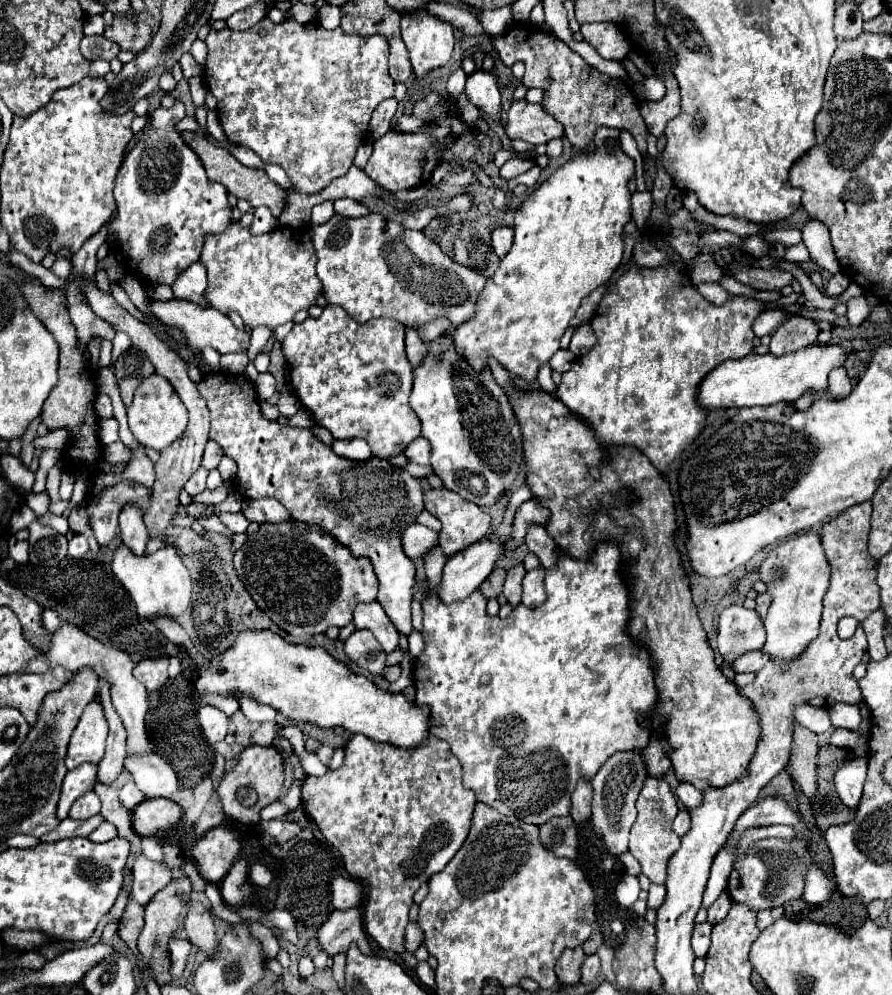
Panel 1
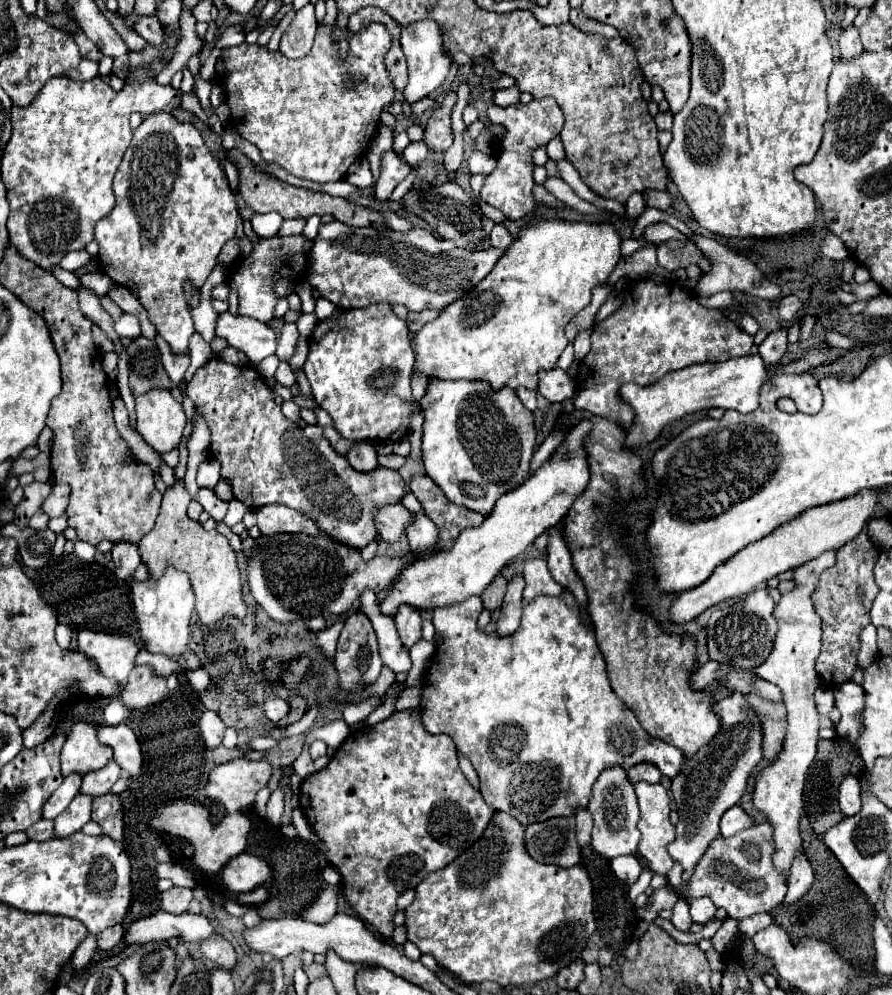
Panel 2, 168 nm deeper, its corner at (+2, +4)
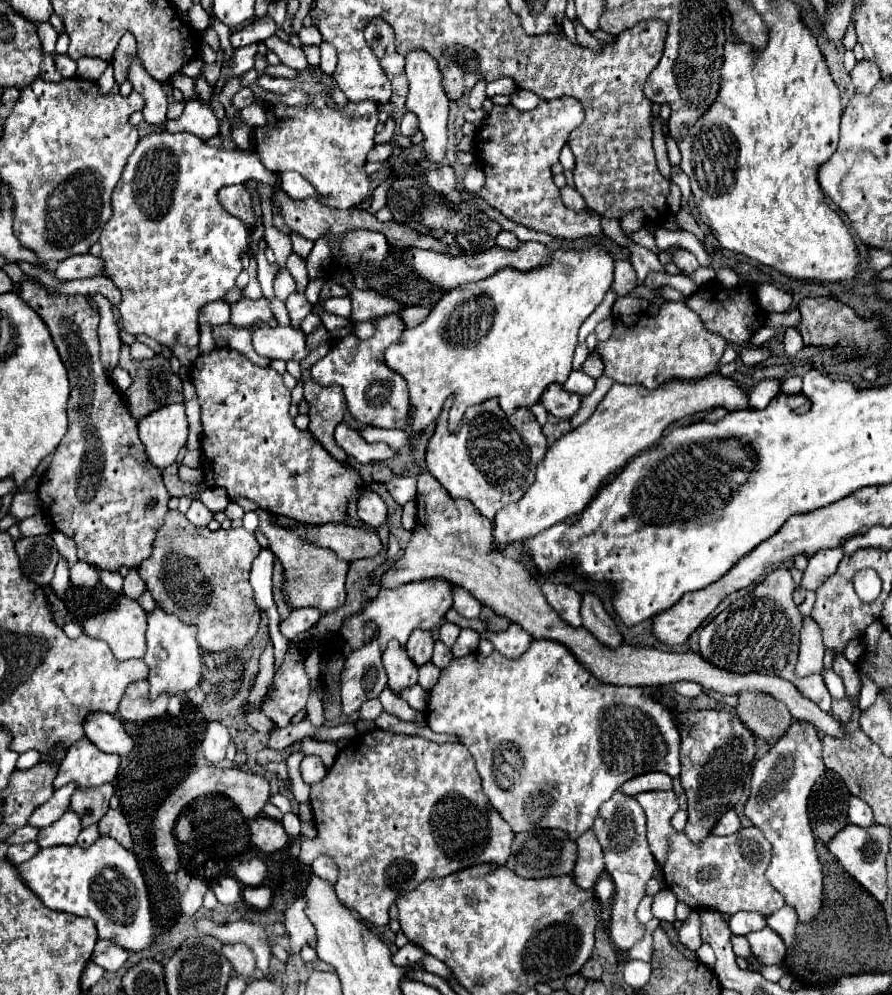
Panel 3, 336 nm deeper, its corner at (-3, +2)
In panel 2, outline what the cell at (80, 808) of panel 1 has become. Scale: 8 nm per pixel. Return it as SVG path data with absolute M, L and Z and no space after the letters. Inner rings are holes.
M78 794L70 806L54 820L54 828L58 838L62 836L70 836L74 832L78 832L88 820L90 820L90 812L92 812L92 800L86 794Z

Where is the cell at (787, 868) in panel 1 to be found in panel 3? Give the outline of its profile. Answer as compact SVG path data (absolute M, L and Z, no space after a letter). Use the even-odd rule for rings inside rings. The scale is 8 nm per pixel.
M741 828L731 836L707 836L703 842L691 842L687 834L675 832L669 838L669 852L663 864L663 878L677 900L685 900L693 910L707 908L723 914L739 910L771 916L785 906L783 896L767 882L765 870L771 860L771 846L759 828Z

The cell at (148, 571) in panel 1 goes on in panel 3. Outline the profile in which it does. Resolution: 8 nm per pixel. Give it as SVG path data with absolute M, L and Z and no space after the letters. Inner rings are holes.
M159 606L147 614L147 652L143 656L145 664L149 666L149 698L155 700L161 694L179 696L195 688L201 680L201 650L197 644L197 630L195 626L189 626L181 622L175 614L163 612Z

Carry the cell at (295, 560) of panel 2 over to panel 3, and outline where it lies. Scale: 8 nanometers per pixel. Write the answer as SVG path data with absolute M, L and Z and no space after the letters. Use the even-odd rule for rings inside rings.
M429 474L417 476L417 526L413 528L413 536L405 548L401 560L397 560L381 578L383 588L397 588L401 584L413 580L429 580L439 578L451 584L457 584L469 590L483 606L491 608L495 614L505 616L509 622L519 624L525 632L533 638L545 638L567 646L573 656L601 682L615 684L615 686L663 686L673 684L679 680L691 680L721 694L741 694L749 690L759 690L775 696L777 700L785 702L791 716L801 722L811 722L817 730L825 732L827 736L845 738L845 726L835 720L829 712L819 710L815 702L807 700L805 696L785 682L783 678L763 676L763 674L733 674L721 668L707 664L699 654L685 652L661 652L657 648L639 646L639 644L623 644L619 648L603 646L587 628L573 628L565 624L559 614L547 604L539 584L529 576L521 562L503 556L493 546L493 522L481 516L475 506L467 500L453 500L449 498L447 490Z

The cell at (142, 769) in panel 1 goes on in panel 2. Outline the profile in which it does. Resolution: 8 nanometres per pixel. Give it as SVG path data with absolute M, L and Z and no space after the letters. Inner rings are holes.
M102 726L100 740L114 750L114 760L122 770L126 770L130 776L142 774L142 748L130 726Z

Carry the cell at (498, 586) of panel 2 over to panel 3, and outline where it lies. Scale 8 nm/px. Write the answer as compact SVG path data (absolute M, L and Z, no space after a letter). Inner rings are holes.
M483 606L481 608L481 622L485 624L485 630L489 630L489 632L503 632L503 630L507 630L507 626L509 626L509 620L507 618L501 618L501 616L497 616L491 608L487 608L487 606Z

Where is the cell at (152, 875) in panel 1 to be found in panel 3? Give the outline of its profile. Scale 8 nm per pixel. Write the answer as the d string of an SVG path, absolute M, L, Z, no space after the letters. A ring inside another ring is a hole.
M97 940L97 946L91 956L91 960L107 972L117 972L125 964L127 958L129 958L127 950L121 950L119 946L115 946L107 940Z

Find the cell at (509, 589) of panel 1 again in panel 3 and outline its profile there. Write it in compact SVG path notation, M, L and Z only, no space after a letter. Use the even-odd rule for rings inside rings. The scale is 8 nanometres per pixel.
M511 624L505 632L499 634L487 634L487 638L493 642L495 650L499 650L507 658L519 658L531 644L531 634L521 630L517 624Z

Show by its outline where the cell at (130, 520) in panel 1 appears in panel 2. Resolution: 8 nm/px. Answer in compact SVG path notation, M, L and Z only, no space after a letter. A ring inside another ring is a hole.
M116 542L112 546L112 560L116 564L116 576L126 580L134 574L136 566L140 564L140 552L138 552L138 544L130 544L130 542Z

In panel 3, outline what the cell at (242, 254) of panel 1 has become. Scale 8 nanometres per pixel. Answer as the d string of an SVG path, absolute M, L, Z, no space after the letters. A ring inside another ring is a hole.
M243 298L239 302L235 302L231 306L230 323L239 326L239 328L245 328L249 326L251 322L256 320L263 320L263 322L269 322L273 318L273 312L271 312L271 306L269 306L269 300L261 298L261 300L249 300L249 298Z

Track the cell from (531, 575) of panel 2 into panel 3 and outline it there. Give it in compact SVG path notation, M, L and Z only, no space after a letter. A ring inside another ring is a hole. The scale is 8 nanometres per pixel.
M545 582L541 586L541 592L545 594L549 606L571 626L581 626L581 596L567 586Z

